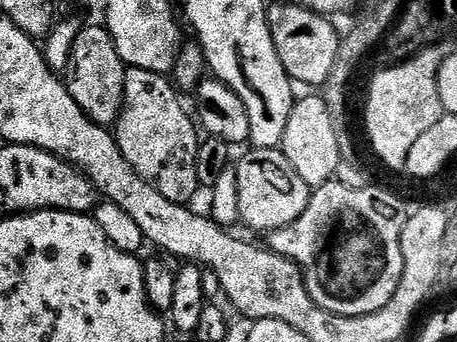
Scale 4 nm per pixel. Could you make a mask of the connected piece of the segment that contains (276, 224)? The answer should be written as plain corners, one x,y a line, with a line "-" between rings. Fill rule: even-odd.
276,148
252,150
241,164
235,165
237,174
237,200
240,220
252,228
279,230
295,224
310,208
310,189
285,158
283,151

